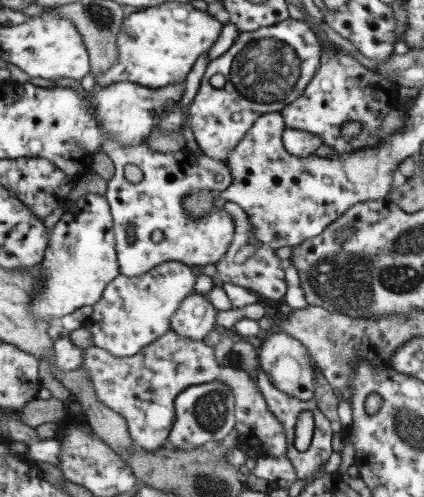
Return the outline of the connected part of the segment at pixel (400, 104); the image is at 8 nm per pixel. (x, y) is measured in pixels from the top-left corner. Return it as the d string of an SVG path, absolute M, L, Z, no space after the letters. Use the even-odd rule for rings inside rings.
M330 53L330 57L322 55L318 71L310 79L302 95L294 99L290 105L286 105L280 111L280 115L282 115L284 127L318 135L318 139L322 141L320 145L330 149L330 155L326 159L344 157L348 153L358 153L362 149L382 149L384 145L390 145L390 137L388 141L382 137L376 137L384 117L390 111L402 111L402 113L406 111L404 101L400 101L398 97L398 89L400 87L396 85L396 79L388 79L382 73L368 71L366 67L362 67L356 59L348 55ZM346 121L354 121L362 125L362 133L358 139L354 141L340 139L340 125Z

